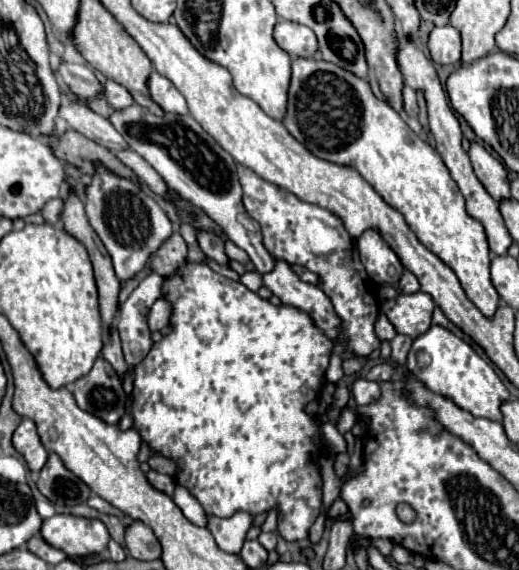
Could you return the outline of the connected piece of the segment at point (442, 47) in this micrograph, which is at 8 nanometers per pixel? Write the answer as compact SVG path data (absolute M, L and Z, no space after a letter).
M451 25L435 27L429 33L429 53L431 59L439 65L455 65L461 59L461 37L459 31Z

